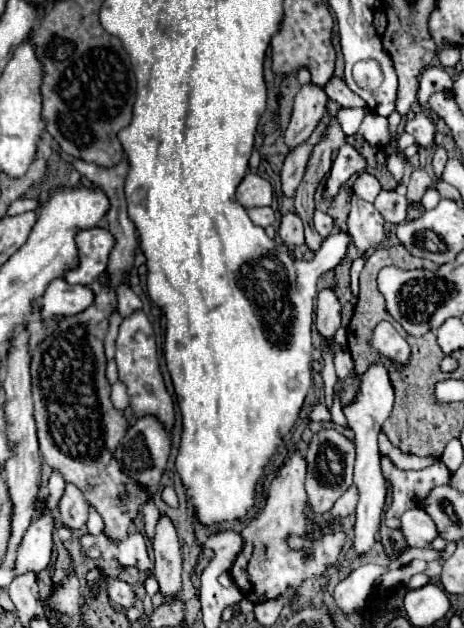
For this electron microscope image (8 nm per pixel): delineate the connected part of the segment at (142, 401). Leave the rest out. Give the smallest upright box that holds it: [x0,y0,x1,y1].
[117,312,173,428]

